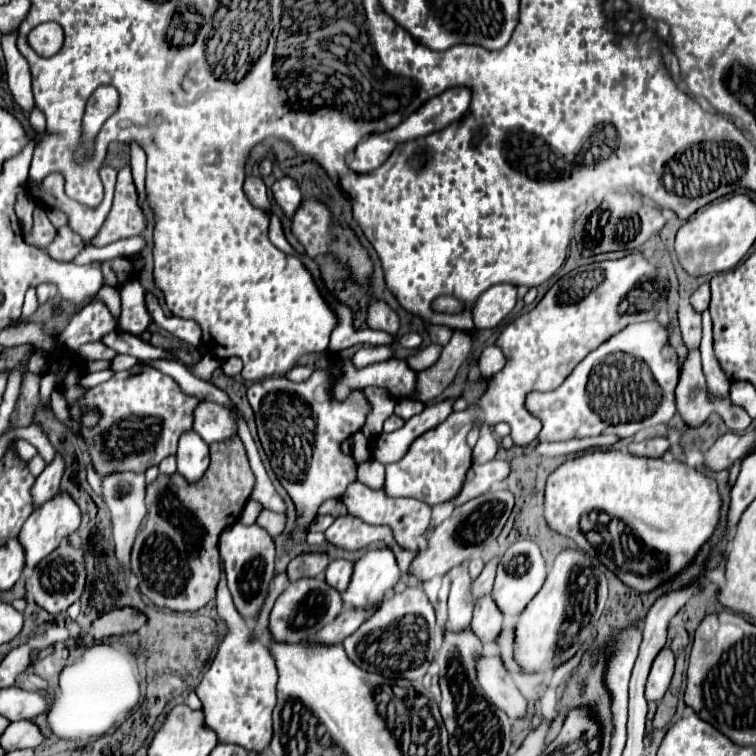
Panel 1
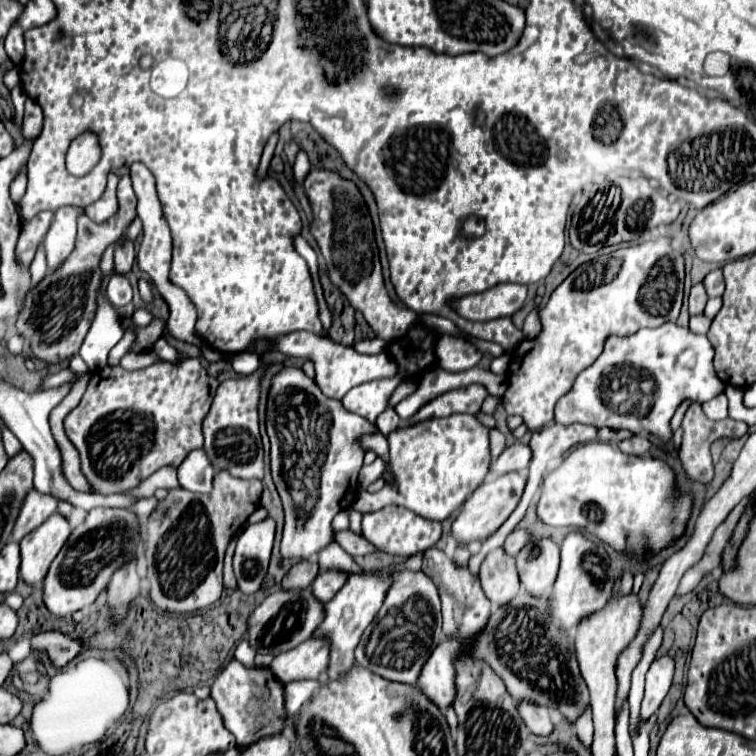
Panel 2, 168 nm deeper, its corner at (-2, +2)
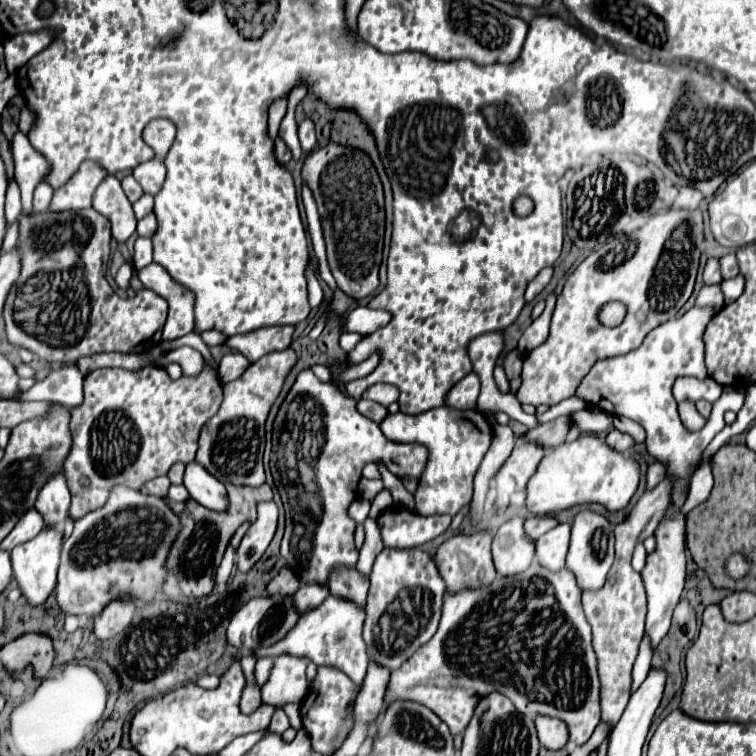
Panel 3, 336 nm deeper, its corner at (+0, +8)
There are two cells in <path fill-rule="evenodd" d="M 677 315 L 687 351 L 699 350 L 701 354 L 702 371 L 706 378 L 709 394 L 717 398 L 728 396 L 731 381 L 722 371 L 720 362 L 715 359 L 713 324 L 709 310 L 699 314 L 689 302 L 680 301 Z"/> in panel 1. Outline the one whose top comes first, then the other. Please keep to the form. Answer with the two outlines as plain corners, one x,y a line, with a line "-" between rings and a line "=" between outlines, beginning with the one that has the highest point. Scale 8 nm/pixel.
679,302
677,311
681,336
687,351
699,350
701,345
701,314
697,313
689,302
=
709,310
701,314
701,365
705,375
708,392
712,397
722,398
729,395
731,381
727,379
720,367
720,362
715,359
713,349
713,324

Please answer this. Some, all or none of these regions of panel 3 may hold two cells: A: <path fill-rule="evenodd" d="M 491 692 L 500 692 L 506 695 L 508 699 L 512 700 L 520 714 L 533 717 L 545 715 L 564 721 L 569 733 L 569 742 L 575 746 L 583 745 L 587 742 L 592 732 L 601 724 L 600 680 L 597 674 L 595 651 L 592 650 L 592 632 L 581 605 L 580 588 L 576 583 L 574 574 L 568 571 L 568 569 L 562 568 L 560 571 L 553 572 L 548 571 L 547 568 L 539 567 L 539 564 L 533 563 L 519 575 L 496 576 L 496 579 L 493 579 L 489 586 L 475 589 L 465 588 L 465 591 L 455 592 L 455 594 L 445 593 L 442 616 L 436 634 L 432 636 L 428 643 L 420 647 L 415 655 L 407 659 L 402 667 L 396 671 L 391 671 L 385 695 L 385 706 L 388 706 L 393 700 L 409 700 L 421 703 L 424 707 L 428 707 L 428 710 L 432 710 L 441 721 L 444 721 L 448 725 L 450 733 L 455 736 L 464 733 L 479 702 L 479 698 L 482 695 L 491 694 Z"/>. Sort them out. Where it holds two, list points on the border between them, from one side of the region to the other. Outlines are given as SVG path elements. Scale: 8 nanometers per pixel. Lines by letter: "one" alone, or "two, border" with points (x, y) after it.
A: one

